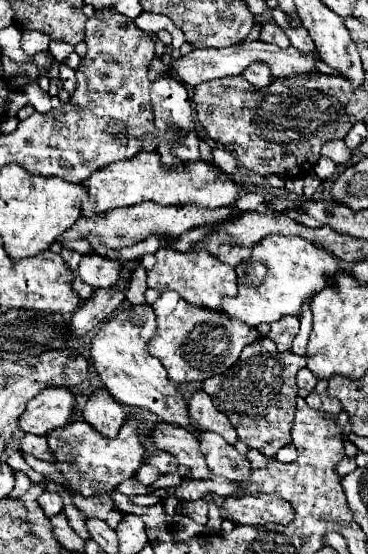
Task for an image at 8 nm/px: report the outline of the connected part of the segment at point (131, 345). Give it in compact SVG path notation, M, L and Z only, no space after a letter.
M139 304L121 310L113 320L107 320L103 328L91 338L89 352L93 366L117 402L151 410L165 422L175 422L193 432L189 426L189 412L183 396L167 378L167 370L163 368L163 364L147 350L147 344L155 336L155 330L157 320L151 304Z

